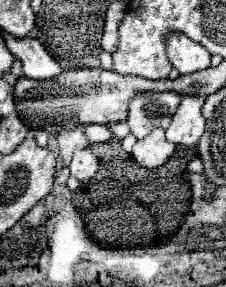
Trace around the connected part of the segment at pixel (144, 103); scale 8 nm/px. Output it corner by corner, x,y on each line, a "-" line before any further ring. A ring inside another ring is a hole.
141,93
129,105
129,127
137,139
147,137
153,129
167,129
181,97
177,93

